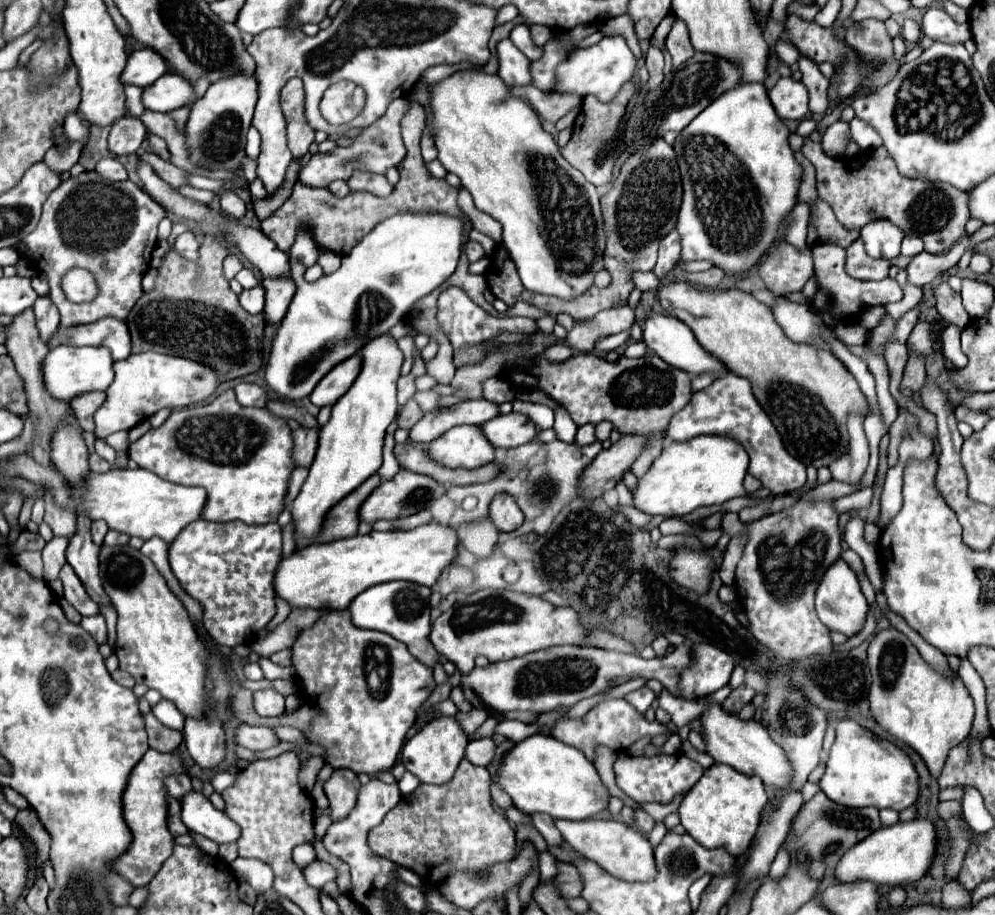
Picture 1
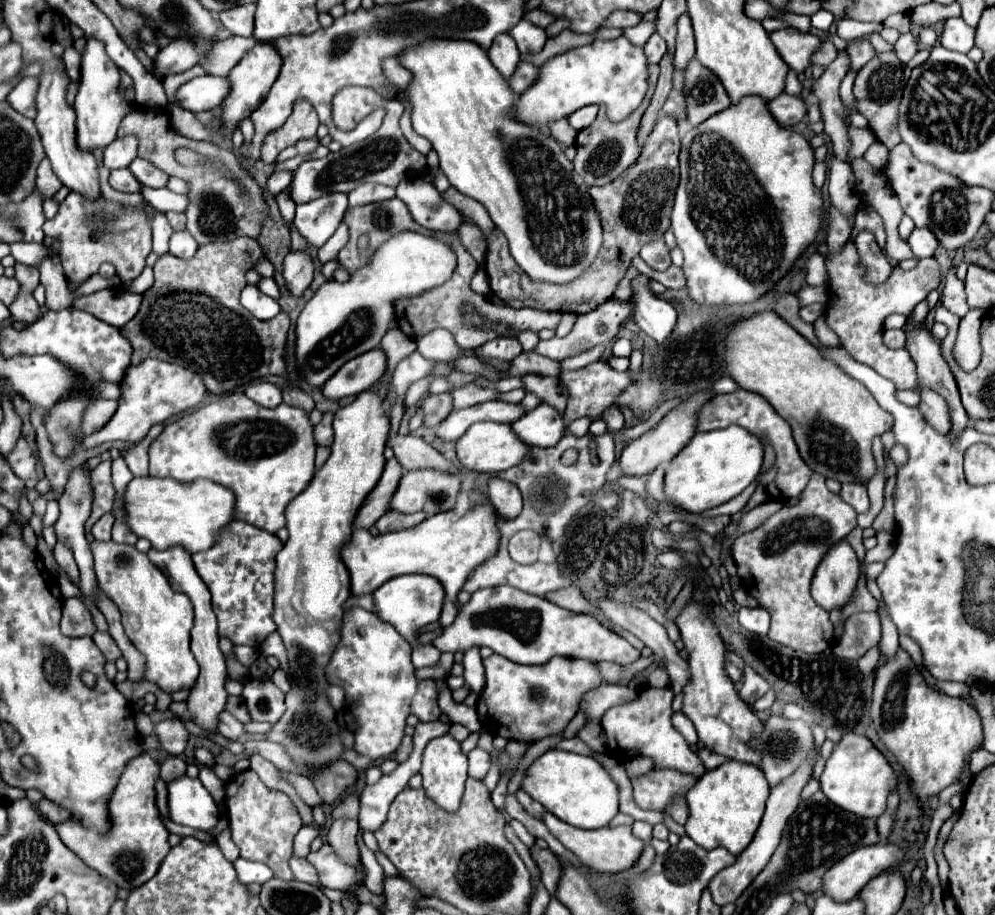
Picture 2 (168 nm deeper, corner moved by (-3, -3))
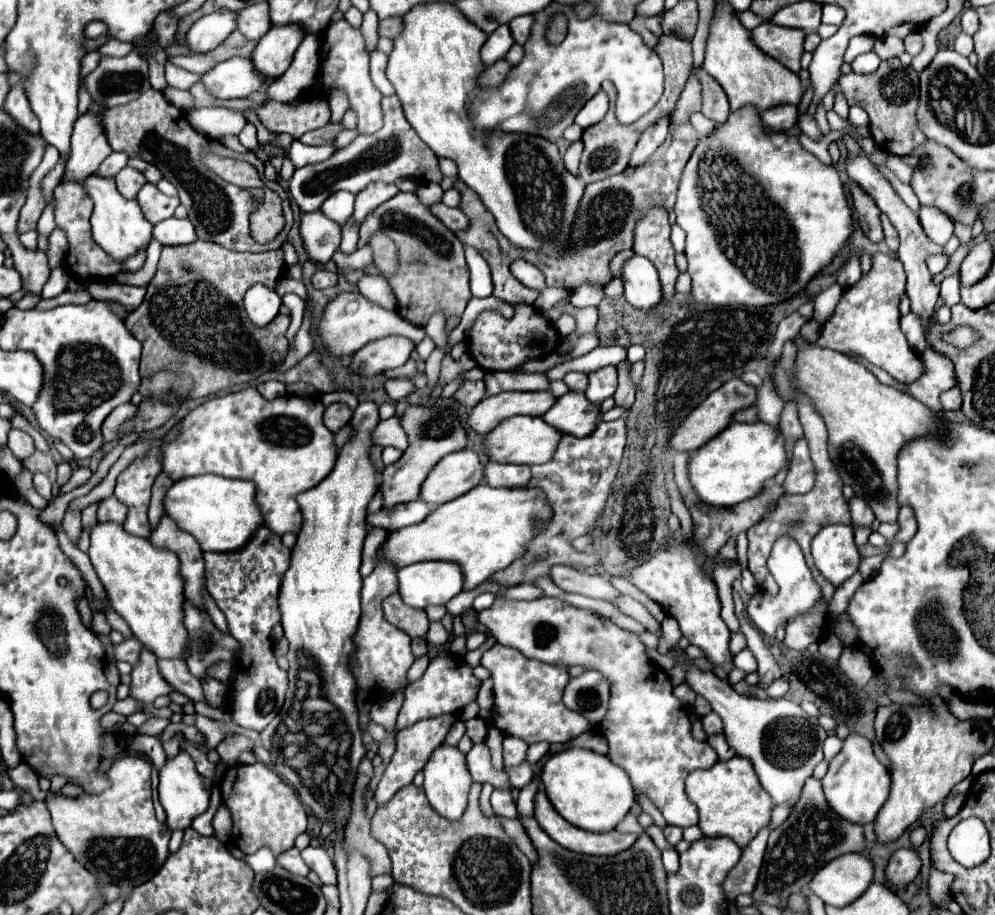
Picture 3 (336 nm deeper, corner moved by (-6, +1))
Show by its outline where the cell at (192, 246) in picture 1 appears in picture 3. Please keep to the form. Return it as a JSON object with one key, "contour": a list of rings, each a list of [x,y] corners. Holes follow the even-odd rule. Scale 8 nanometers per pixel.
{"contour":[[[168,218],[154,226],[154,238],[164,246],[176,246],[176,244],[192,244],[198,240],[194,226],[188,218]]]}

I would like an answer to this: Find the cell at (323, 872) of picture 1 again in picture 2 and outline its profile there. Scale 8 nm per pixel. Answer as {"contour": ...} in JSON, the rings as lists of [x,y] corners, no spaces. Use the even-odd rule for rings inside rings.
{"contour":[[[293,856],[293,858],[289,860],[289,866],[291,866],[293,876],[295,876],[297,880],[307,882],[307,884],[313,884],[313,886],[321,888],[321,880],[319,880],[317,870],[313,868],[313,864],[309,864],[309,862],[307,862],[307,860],[303,860],[303,858],[295,858],[295,856]]]}

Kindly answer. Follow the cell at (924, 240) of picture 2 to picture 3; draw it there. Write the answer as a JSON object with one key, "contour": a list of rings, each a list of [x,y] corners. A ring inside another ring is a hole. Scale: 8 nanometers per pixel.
{"contour":[[[920,206],[918,216],[920,216],[926,236],[932,242],[944,246],[950,240],[952,232],[954,232],[954,224],[952,224],[952,220],[948,220],[948,216],[944,216],[944,212],[940,212],[938,208],[932,208],[932,206]]]}

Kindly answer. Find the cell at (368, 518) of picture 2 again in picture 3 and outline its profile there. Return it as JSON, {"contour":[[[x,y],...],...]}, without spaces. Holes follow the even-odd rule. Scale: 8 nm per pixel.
{"contour":[[[408,406],[406,412],[400,418],[400,424],[404,424],[404,432],[408,436],[408,448],[404,450],[404,456],[384,468],[384,508],[392,508],[400,502],[412,502],[420,498],[420,488],[432,470],[432,466],[438,464],[438,460],[450,452],[464,450],[468,444],[468,432],[458,420],[458,414],[450,408],[436,408],[436,406]]]}

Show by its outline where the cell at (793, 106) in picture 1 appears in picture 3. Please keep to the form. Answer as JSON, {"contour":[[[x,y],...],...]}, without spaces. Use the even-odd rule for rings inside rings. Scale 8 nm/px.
{"contour":[[[782,104],[760,114],[762,124],[774,132],[788,132],[796,126],[796,106]]]}

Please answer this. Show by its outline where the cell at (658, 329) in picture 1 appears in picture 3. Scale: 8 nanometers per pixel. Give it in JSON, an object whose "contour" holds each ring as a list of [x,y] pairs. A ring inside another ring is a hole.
{"contour":[[[634,254],[622,266],[622,282],[624,282],[624,298],[642,310],[652,310],[660,304],[662,286],[658,280],[658,272],[652,262],[644,256]]]}

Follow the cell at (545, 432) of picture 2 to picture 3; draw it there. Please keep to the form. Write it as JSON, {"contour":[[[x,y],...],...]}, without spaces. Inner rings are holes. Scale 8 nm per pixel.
{"contour":[[[568,392],[558,398],[554,408],[544,414],[544,420],[564,434],[588,436],[596,430],[600,418],[600,406],[588,404],[582,392]]]}

